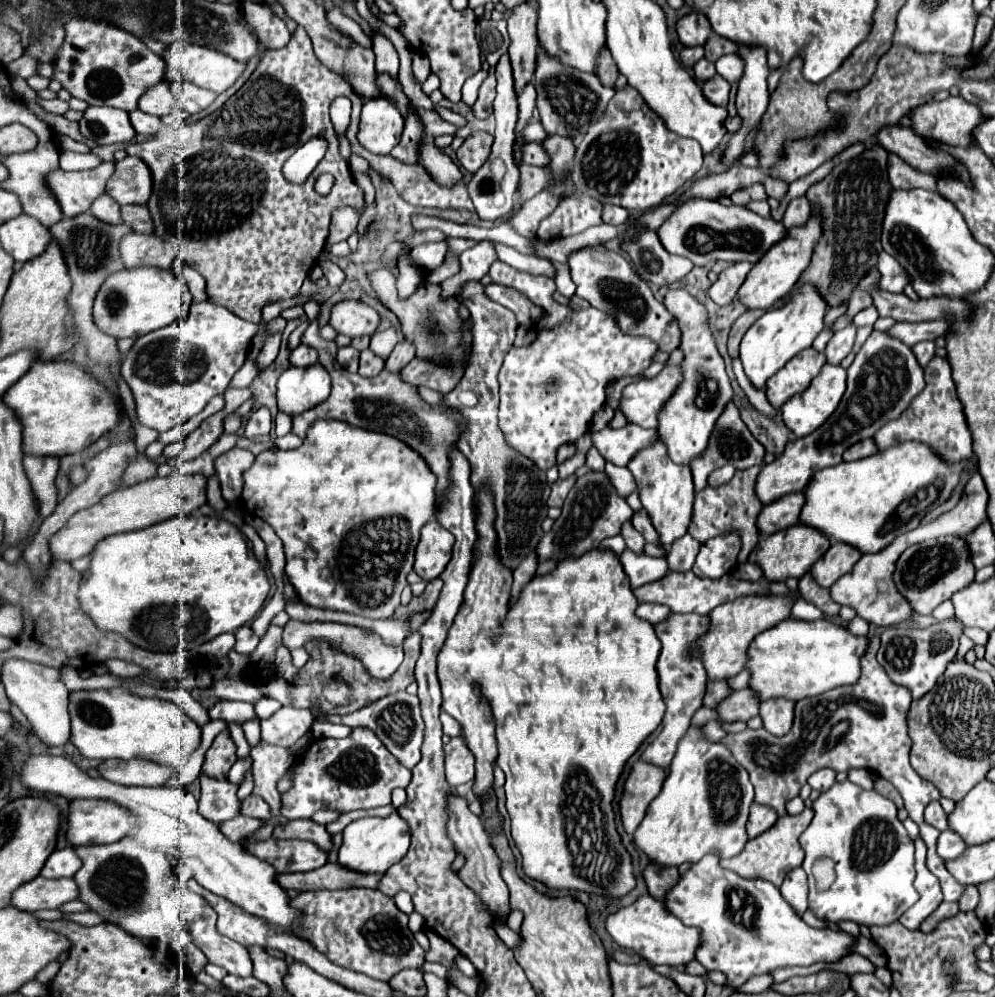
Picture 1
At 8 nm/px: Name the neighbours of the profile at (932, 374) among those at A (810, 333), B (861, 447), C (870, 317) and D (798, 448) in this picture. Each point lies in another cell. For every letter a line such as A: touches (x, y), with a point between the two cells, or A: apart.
A: apart
B: touches (876, 443)
C: apart
D: touches (907, 407)

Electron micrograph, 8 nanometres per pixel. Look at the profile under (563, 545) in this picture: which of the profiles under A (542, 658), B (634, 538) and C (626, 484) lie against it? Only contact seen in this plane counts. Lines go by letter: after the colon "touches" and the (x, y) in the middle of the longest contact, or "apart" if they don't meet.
A: touches (578, 556)
B: touches (622, 524)
C: touches (613, 486)

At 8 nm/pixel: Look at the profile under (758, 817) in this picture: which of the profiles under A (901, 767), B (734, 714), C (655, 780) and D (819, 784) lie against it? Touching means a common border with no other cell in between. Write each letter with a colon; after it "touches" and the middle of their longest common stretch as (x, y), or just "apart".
A: touches (769, 806)
B: apart
C: apart
D: apart

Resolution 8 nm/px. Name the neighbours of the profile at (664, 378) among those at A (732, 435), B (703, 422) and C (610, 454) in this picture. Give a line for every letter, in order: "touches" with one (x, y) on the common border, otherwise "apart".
A: apart
B: touches (669, 396)
C: touches (642, 426)

